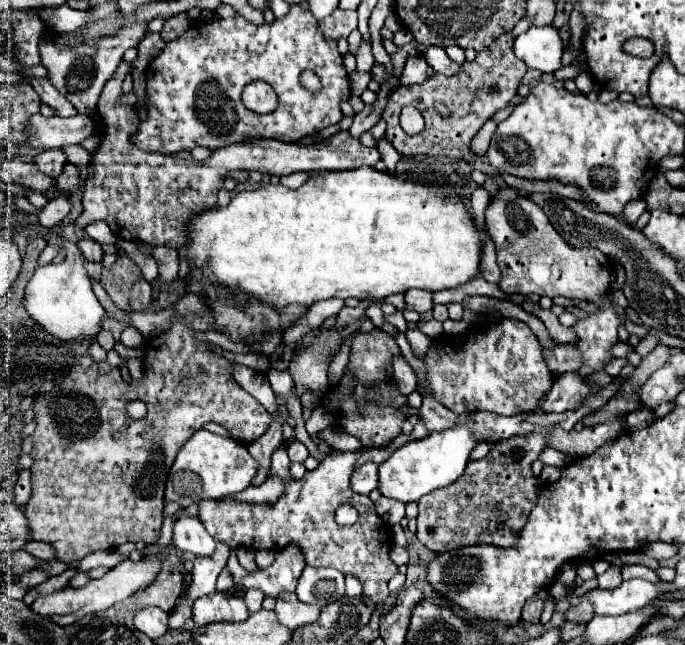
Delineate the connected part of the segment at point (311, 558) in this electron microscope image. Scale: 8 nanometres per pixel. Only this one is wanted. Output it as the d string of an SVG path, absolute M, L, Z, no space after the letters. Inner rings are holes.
M419 419L419 423L413 427L411 435L399 435L391 441L387 447L371 447L361 451L333 451L329 453L315 471L307 471L301 479L293 479L289 473L289 457L287 449L279 447L271 457L271 471L269 477L279 477L285 485L283 495L275 503L245 503L232 500L228 497L222 499L209 499L199 501L199 517L203 519L209 535L215 541L225 541L231 549L233 547L247 547L253 551L269 549L269 551L281 551L289 543L303 549L305 561L311 567L335 567L341 573L351 573L363 583L363 593L369 595L377 605L385 603L389 597L387 583L397 573L397 565L389 559L391 549L391 537L387 535L385 523L379 519L379 515L373 509L373 501L363 495L355 495L349 487L349 477L355 467L375 461L383 463L387 457L393 455L403 443L409 443L411 439L423 439L429 431L425 429L425 423ZM343 503L353 505L359 511L359 521L351 527L341 527L335 523L335 509Z

